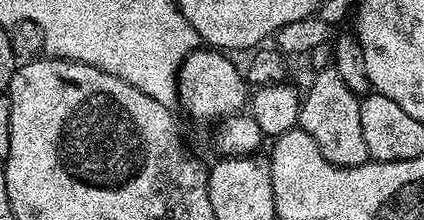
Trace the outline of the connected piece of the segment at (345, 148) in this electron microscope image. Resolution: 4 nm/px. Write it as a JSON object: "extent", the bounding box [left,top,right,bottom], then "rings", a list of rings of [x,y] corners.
{"extent":[298,66,369,168],"rings":[[[333,66],[316,71],[311,77],[313,77],[311,85],[308,86],[307,92],[305,88],[305,95],[302,97],[299,105],[298,127],[303,128],[305,134],[309,134],[309,138],[313,138],[313,142],[317,142],[319,152],[327,159],[327,161],[329,161],[330,164],[336,164],[338,168],[356,168],[357,166],[368,163],[369,157],[367,155],[367,147],[365,146],[365,137],[361,135],[361,110],[359,109],[360,97],[353,90],[349,90],[349,86],[345,86],[345,82],[341,82],[341,74],[337,74],[337,70]]]}

